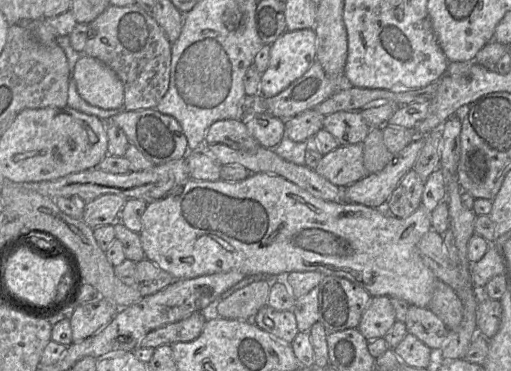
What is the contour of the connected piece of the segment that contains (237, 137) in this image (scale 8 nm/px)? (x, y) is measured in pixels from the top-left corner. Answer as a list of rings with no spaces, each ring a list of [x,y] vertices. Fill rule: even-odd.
[[[224,119],[213,123],[205,136],[205,144],[224,144],[235,150],[250,151],[260,144],[249,133],[244,121]]]

